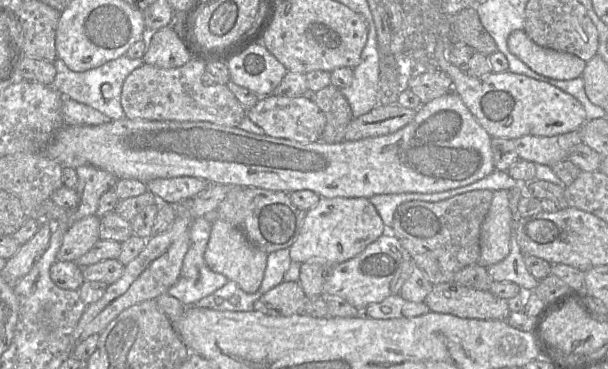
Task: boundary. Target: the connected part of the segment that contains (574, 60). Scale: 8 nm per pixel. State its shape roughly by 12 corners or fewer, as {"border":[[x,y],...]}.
{"border":[[524,30],[509,51],[534,72],[556,80],[581,77],[586,62],[545,48]]}

